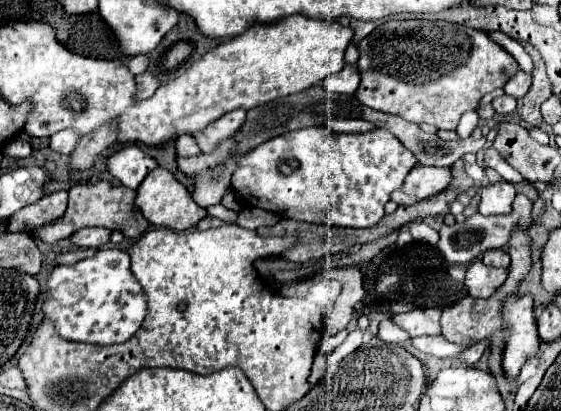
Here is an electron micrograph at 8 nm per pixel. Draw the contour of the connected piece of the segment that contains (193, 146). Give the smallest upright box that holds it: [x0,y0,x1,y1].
[177,135,201,157]

